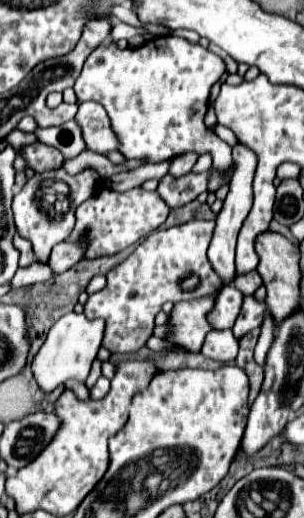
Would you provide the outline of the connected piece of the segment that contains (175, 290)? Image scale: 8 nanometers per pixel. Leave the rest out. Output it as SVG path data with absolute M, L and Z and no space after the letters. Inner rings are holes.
M189 221L165 231L153 231L119 267L107 273L107 287L89 295L85 303L87 319L105 319L107 323L103 337L105 349L111 353L137 353L153 335L153 321L163 303L211 297L223 287L223 281L215 275L207 259L213 231L215 221ZM191 281L199 285L185 291L181 283Z

